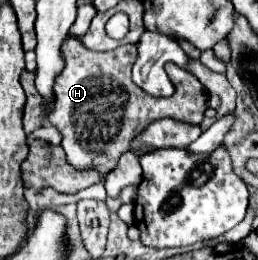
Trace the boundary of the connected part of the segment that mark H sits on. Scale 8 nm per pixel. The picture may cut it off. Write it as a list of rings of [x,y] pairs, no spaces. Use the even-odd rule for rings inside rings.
[[[78,38],[64,40],[64,72],[56,78],[56,106],[48,114],[48,122],[62,134],[66,160],[76,170],[94,168],[106,176],[116,168],[120,156],[132,148],[132,140],[154,120],[176,118],[188,124],[202,122],[208,108],[208,90],[184,68],[166,64],[174,94],[170,98],[154,98],[130,78],[136,54],[136,44],[118,46],[110,52],[94,52],[86,50]]]

